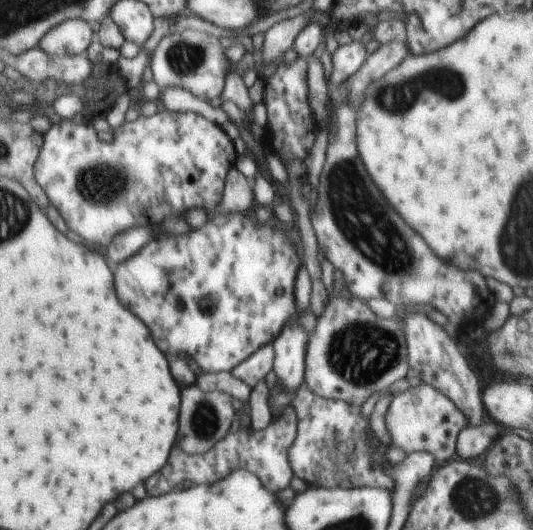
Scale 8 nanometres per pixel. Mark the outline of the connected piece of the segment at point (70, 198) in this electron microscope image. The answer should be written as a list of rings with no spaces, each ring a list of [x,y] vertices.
[[[59,95],[53,108],[61,110],[60,124],[43,129],[44,141],[35,165],[39,186],[47,194],[51,204],[59,210],[67,226],[77,232],[87,244],[109,246],[118,234],[135,227],[159,224],[171,216],[184,216],[191,208],[203,208],[209,217],[222,199],[228,170],[236,164],[236,150],[233,141],[217,123],[203,118],[197,113],[178,113],[160,108],[156,115],[139,115],[135,121],[123,121],[118,129],[113,129],[110,142],[101,141],[93,124],[67,121],[83,109],[79,96]]]

